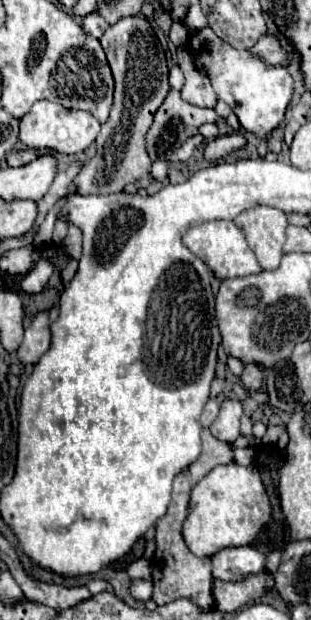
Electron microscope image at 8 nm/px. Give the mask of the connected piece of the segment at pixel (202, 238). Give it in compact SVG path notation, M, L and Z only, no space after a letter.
M211 221L211 223L195 225L185 233L183 241L185 241L187 249L191 249L197 257L207 261L209 269L219 279L233 279L233 277L247 277L247 275L261 273L255 253L249 249L245 235L241 233L241 229L237 229L237 225L233 221Z

